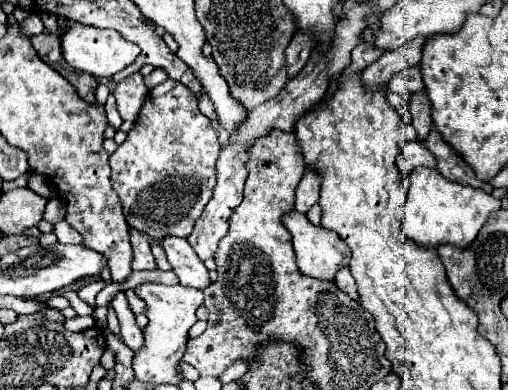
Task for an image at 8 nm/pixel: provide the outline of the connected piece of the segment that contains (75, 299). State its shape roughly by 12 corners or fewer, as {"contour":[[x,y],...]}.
{"contour":[[76,291],[63,295],[79,316],[90,316],[92,307],[82,301]]}

